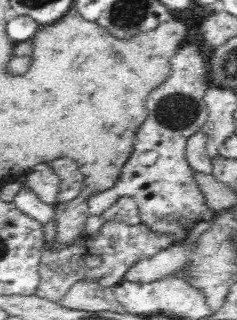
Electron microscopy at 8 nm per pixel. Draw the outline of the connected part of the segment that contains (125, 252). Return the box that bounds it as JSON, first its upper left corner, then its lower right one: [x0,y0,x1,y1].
[36,219,175,303]

